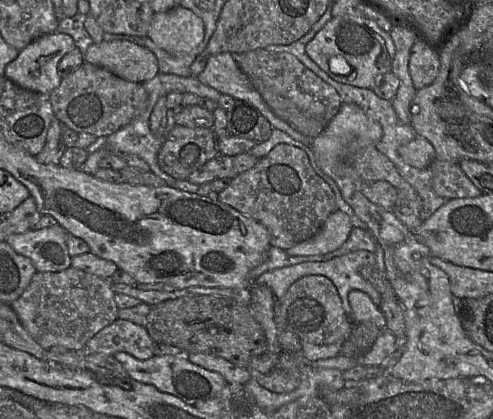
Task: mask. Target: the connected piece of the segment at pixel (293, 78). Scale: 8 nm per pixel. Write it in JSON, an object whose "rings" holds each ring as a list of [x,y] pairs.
{"rings":[[[256,49],[232,55],[241,71],[250,79],[275,115],[303,135],[312,138],[318,136],[338,113],[343,103],[335,88],[324,82],[290,53]]]}

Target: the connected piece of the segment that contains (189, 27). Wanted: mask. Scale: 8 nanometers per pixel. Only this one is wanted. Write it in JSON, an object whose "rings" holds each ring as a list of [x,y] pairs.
{"rings":[[[179,5],[154,13],[147,37],[169,54],[185,54],[203,40],[205,25],[193,11]]]}

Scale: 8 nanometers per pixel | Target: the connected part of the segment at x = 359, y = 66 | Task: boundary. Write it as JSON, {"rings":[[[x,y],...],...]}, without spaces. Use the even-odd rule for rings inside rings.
{"rings":[[[332,17],[307,43],[305,51],[331,79],[342,84],[373,89],[377,76],[391,72],[395,45],[389,33],[366,17]],[[333,56],[345,58],[351,66],[351,72],[347,75],[333,73],[329,68],[329,60]]]}

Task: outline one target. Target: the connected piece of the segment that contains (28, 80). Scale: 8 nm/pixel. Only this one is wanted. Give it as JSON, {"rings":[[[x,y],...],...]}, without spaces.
{"rings":[[[58,31],[43,35],[19,51],[15,60],[10,62],[4,72],[4,77],[18,86],[39,93],[48,93],[56,89],[62,77],[58,73],[58,64],[62,57],[75,48],[73,38]]]}

